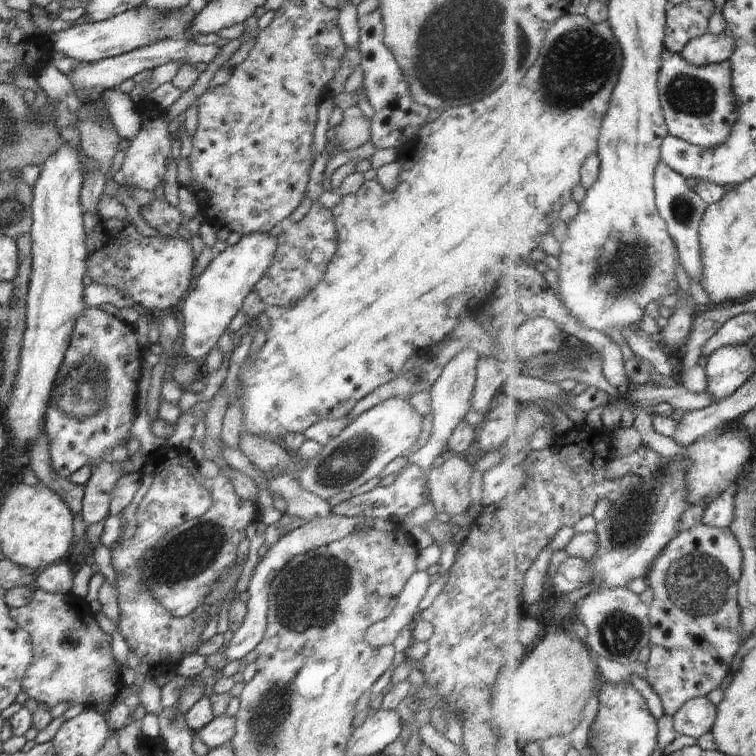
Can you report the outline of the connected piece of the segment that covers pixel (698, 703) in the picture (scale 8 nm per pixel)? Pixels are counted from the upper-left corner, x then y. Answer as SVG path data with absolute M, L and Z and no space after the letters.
M696 697L675 714L675 727L680 735L698 739L708 732L713 732L718 715L719 708L710 697Z

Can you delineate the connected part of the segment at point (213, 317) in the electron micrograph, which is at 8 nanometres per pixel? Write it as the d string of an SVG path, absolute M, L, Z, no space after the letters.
M270 231L241 236L237 244L228 245L224 251L214 254L214 258L196 278L194 286L180 304L184 318L181 350L188 360L202 362L217 347L216 342L230 320L241 312L244 298L270 268L276 249L277 236Z

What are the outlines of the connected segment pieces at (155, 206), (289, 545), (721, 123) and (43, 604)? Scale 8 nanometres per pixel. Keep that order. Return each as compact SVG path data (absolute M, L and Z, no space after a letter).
M156 199L146 207L141 208L145 221L151 227L156 228L159 236L172 237L176 235L181 226L182 214L165 200Z
M330 515L329 517L317 518L308 522L302 522L292 526L290 531L273 545L269 546L269 550L260 559L257 566L253 568L252 578L248 588L249 600L247 602L247 613L245 621L234 630L232 640L226 643L218 655L228 657L227 662L240 661L248 652L255 650L256 646L262 642L264 631L267 627L267 612L269 603L269 590L272 579L291 561L292 557L304 554L309 550L330 544L331 542L340 540L349 534L355 532L366 518L361 516L343 517L338 515Z
M676 52L665 58L659 89L670 134L705 149L713 149L729 141L739 117L731 60L700 67L688 62L683 53Z
M39 588L26 606L12 607L11 615L33 642L32 662L21 682L21 690L29 698L49 709L60 702L70 702L104 714L114 696L127 687L113 657L112 637L100 629L84 597L52 594Z

